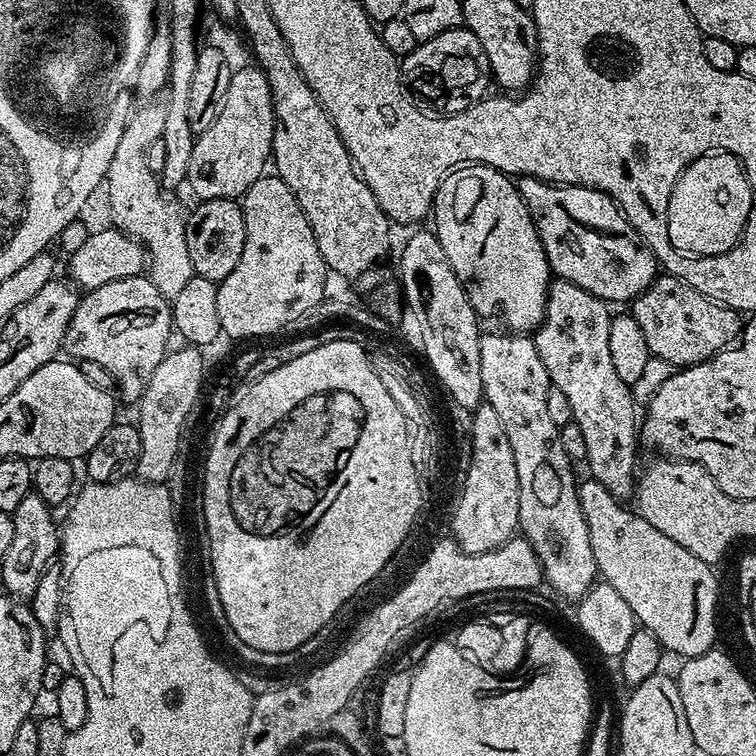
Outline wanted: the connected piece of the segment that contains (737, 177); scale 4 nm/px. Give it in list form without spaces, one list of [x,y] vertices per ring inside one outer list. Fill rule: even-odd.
[[[720,150],[715,154],[698,157],[684,169],[666,196],[670,242],[679,252],[689,256],[717,256],[728,252],[740,242],[740,237],[744,234],[748,215],[754,206],[752,196],[754,189],[744,173],[744,165],[732,153]],[[708,172],[718,172],[718,190],[712,192],[710,204],[702,200],[700,204],[694,204],[694,210],[690,210],[692,194],[702,194],[708,198],[708,190],[704,190],[704,186],[708,186],[708,178],[716,178],[708,176]]]

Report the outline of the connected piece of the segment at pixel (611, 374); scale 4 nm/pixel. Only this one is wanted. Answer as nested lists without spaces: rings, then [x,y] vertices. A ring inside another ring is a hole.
[[[559,278],[553,279],[548,289],[544,321],[536,329],[534,339],[538,350],[538,358],[542,358],[542,366],[546,366],[551,387],[562,390],[562,394],[566,394],[566,398],[570,402],[572,419],[575,424],[582,426],[582,434],[586,437],[586,454],[588,455],[586,467],[592,471],[589,472],[591,479],[597,480],[602,486],[606,486],[606,490],[610,490],[610,494],[614,494],[617,498],[625,498],[624,496],[631,497],[633,495],[638,484],[638,468],[636,472],[636,444],[638,448],[638,412],[636,416],[636,408],[638,408],[638,404],[637,401],[632,399],[630,385],[622,382],[622,378],[618,378],[618,373],[614,371],[614,361],[610,358],[610,322],[613,313],[608,312],[608,308],[609,305],[605,301],[599,300],[594,294],[590,294],[590,290],[582,290],[582,286],[574,286],[574,282],[566,282]]]

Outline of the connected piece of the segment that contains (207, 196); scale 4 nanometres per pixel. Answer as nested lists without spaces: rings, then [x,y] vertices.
[[[237,67],[233,71],[230,86],[226,86],[226,98],[222,98],[222,106],[214,122],[196,136],[186,184],[192,187],[197,201],[243,197],[248,188],[265,175],[267,168],[264,167],[269,167],[276,125],[272,91],[259,67],[251,67]]]

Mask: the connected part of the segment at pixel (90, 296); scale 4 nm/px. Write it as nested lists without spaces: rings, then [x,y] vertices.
[[[141,274],[85,291],[66,326],[62,348],[73,361],[98,362],[110,374],[118,396],[120,391],[119,399],[136,402],[146,390],[150,374],[169,351],[168,335],[173,332],[169,301],[147,275]]]

